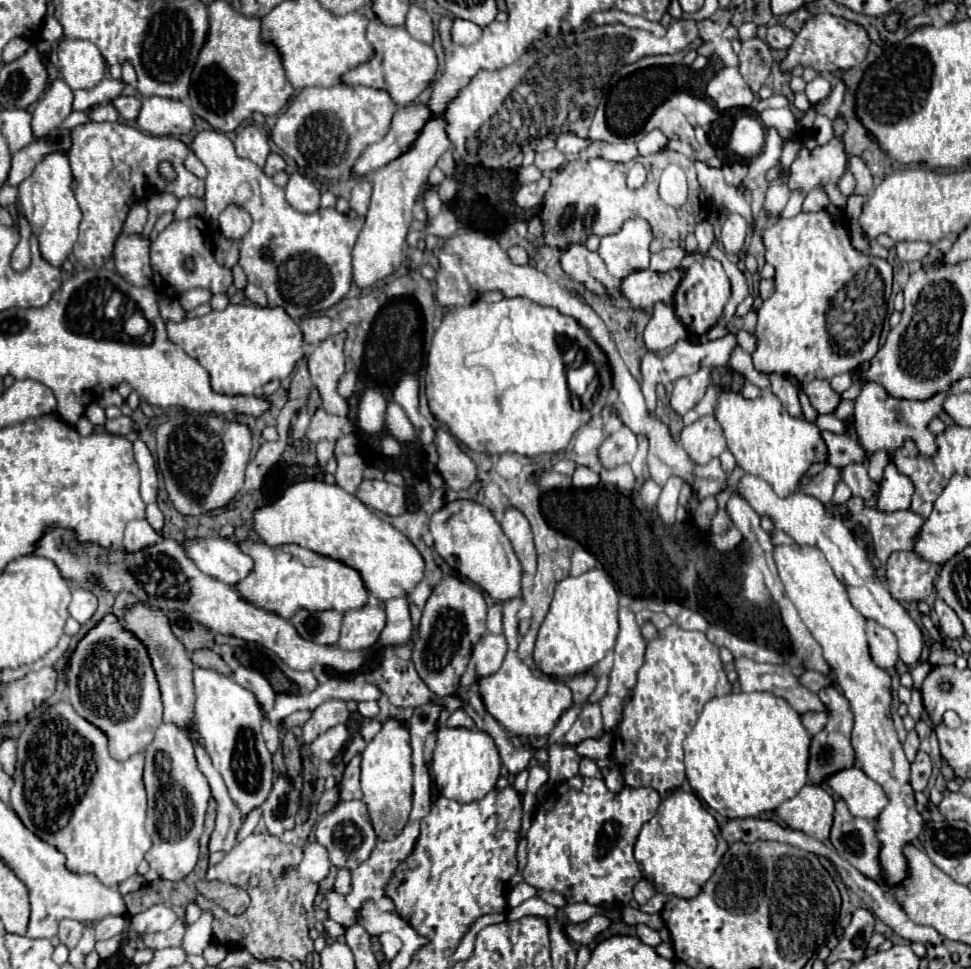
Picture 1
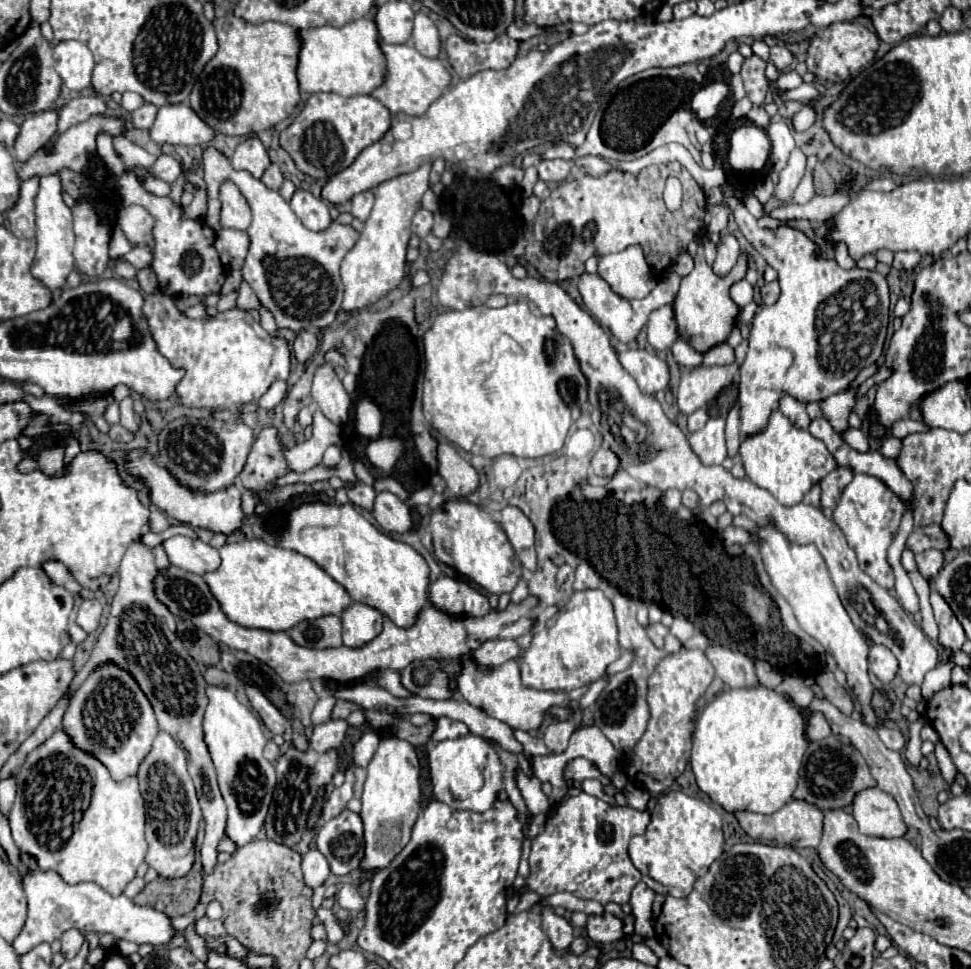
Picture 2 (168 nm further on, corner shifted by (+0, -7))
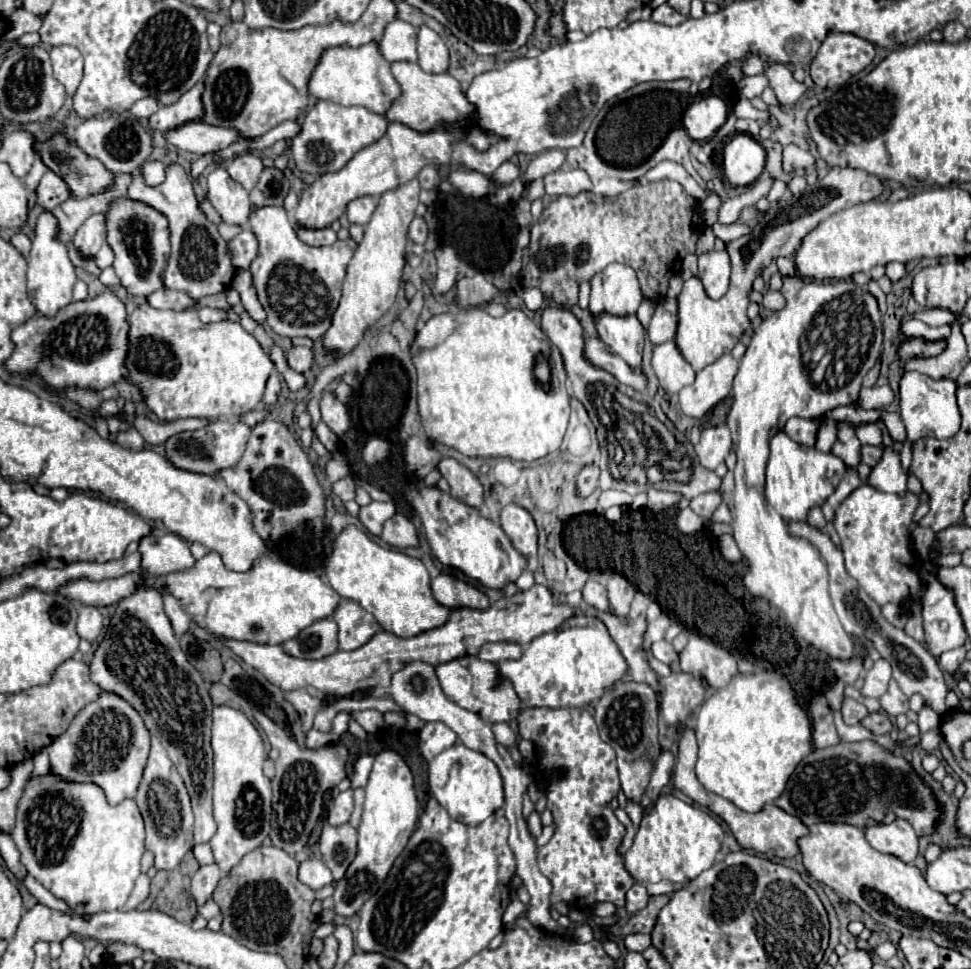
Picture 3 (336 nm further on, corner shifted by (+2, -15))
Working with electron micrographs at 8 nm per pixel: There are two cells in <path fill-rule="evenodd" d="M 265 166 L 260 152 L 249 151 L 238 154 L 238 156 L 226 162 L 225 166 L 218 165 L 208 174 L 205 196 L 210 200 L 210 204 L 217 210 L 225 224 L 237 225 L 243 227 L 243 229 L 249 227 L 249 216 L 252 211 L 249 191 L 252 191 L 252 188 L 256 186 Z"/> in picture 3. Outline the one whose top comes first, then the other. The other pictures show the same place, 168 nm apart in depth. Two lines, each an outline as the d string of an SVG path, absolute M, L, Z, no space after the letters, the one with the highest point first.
M249 151L226 162L225 170L235 182L240 183L247 191L252 191L265 166L260 152Z
M218 165L208 174L205 196L225 224L249 227L252 211L249 191L228 175L224 165Z

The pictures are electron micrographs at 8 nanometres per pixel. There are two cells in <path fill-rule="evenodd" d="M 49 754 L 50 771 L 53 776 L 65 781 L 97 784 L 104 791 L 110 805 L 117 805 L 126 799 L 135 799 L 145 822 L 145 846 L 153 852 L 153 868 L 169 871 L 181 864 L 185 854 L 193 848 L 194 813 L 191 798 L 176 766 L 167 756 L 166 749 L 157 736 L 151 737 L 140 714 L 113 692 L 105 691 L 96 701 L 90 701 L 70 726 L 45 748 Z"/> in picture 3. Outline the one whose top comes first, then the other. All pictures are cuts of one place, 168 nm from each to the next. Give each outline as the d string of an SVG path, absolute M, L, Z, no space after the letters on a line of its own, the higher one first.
M105 691L96 701L90 701L78 715L71 720L70 726L45 749L49 754L50 771L53 776L65 781L97 784L104 791L110 805L117 805L126 799L135 799L143 777L151 748L151 735L144 725L140 714L113 692Z
M157 736L151 737L151 748L135 802L145 822L145 846L153 852L154 870L169 871L177 868L185 854L193 848L195 817L182 777Z

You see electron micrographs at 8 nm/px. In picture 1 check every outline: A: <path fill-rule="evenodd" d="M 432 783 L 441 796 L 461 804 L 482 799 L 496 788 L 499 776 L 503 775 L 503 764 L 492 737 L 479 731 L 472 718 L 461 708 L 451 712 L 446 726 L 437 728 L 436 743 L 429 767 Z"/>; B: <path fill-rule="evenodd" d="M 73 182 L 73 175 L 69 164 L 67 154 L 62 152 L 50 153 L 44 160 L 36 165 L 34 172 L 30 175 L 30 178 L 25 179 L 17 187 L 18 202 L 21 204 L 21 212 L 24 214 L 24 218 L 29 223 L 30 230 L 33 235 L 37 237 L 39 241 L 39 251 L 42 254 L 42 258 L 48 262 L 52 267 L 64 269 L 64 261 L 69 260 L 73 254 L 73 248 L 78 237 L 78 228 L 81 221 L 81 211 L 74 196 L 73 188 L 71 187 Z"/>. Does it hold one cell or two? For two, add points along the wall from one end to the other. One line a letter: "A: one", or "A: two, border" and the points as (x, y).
A: two, border (446, 726), (461, 726), (475, 728)
B: one

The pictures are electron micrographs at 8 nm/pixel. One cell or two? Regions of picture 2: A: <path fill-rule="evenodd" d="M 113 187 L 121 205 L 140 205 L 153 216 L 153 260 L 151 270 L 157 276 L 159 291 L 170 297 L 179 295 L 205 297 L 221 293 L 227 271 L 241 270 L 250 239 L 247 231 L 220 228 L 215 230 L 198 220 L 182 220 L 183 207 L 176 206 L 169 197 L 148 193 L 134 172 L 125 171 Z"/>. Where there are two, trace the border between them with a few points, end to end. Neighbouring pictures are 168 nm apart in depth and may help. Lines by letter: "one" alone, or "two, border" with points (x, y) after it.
A: two, border (216, 230), (214, 232), (214, 246), (220, 262), (226, 271)

